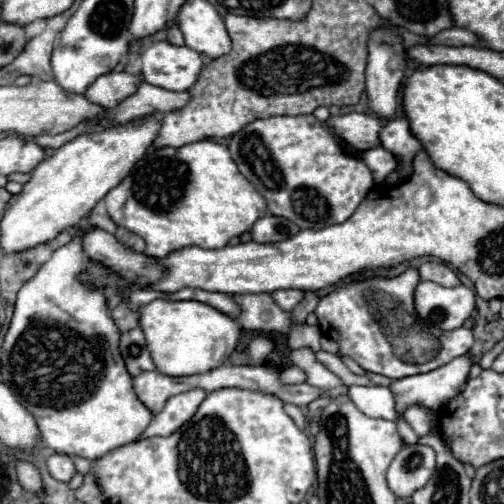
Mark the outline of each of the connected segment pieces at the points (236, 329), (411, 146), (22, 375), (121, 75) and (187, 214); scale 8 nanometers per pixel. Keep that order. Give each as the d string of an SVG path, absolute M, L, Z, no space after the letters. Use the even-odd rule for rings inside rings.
M153 300L139 312L139 324L145 332L151 358L157 370L167 376L191 376L219 368L235 352L241 338L241 326L231 316L225 316L215 308L209 308L209 304L201 304L195 300Z
M393 118L381 130L381 144L401 160L401 176L413 174L413 158L423 148L417 136L411 132L407 118Z
M91 224L79 226L79 234L75 234L69 244L57 248L53 252L51 260L47 260L37 270L37 274L19 290L17 302L15 302L15 314L13 314L13 320L11 320L11 326L7 330L7 336L5 336L5 342L3 342L3 350L1 350L1 364L3 364L1 366L1 374L3 374L3 382L13 390L15 398L35 416L37 426L41 430L41 446L43 448L51 448L55 452L69 454L69 456L77 454L77 456L83 456L87 460L97 460L97 458L105 456L107 452L111 452L111 450L115 450L119 446L137 442L141 438L141 434L145 432L145 428L149 426L149 422L153 420L153 414L149 412L149 408L145 408L145 404L141 404L141 400L137 400L137 394L133 392L133 376L129 376L129 370L125 368L125 360L121 360L121 352L119 352L121 332L117 332L117 324L113 324L113 320L109 316L105 288L93 284L93 282L81 282L79 280L79 274L85 272L85 262L87 262L87 256L85 256L83 244L81 244L81 232L89 232L89 228L93 228L93 226Z
M109 72L99 76L83 94L93 104L113 108L113 104L119 104L125 100L125 96L133 96L137 92L137 84L141 84L141 76L127 74L127 72Z
M201 140L183 148L149 148L137 164L139 166L133 168L131 174L105 196L105 204L117 226L127 226L127 230L139 234L145 240L147 256L165 258L171 252L187 246L223 248L229 238L249 232L253 224L267 214L265 198L253 188L253 184L249 184L249 180L245 180L245 176L241 176L225 144Z

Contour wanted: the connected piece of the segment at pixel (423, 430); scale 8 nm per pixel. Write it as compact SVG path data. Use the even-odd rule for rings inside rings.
M411 406L407 408L403 414L403 420L413 428L413 432L417 436L427 436L429 434L429 416L425 410L417 408L417 406Z

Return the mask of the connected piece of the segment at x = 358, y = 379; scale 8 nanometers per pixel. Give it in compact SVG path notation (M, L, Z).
M321 350L321 352L317 352L317 360L323 362L333 374L337 374L347 386L353 386L353 384L369 386L369 384L371 384L365 376L355 376L355 374L351 374L351 372L347 370L347 366L341 362L341 358L335 356L335 354L329 354L329 352L323 352L323 350Z

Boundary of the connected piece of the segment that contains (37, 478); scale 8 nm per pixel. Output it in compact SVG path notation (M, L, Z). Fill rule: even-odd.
M17 460L15 462L15 472L17 472L17 480L21 484L21 488L25 488L27 492L33 492L33 494L41 494L45 488L43 488L43 478L41 478L41 472L37 470L35 464L27 462L27 460Z

